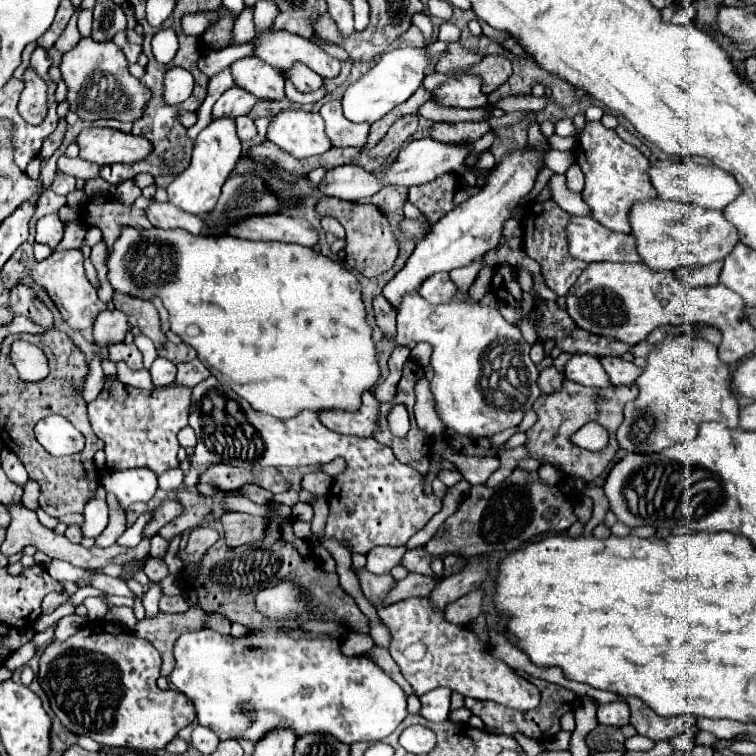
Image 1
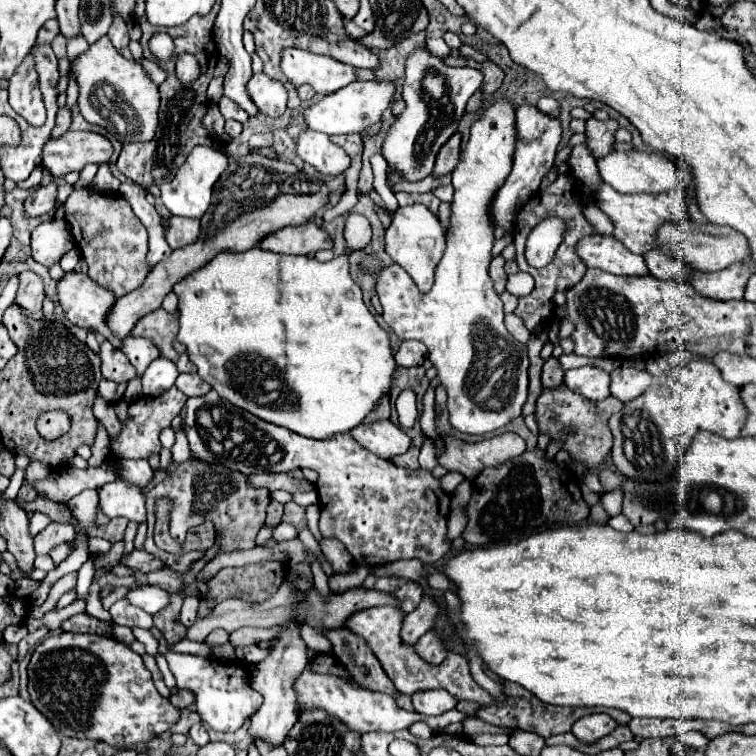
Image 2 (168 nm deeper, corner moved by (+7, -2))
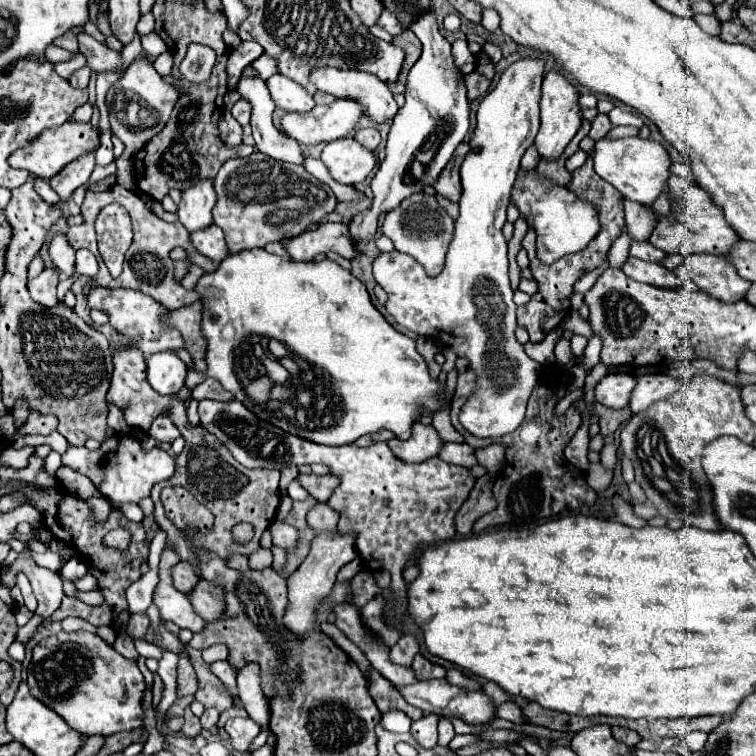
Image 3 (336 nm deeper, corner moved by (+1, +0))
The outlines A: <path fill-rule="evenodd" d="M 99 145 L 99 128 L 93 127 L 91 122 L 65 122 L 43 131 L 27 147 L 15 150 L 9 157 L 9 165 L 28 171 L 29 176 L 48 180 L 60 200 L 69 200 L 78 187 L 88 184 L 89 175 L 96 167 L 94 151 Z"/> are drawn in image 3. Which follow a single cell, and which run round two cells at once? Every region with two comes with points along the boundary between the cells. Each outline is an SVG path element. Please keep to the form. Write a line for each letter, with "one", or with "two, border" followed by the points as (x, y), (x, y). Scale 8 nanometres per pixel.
A: two, border (93, 152), (72, 160), (48, 180)

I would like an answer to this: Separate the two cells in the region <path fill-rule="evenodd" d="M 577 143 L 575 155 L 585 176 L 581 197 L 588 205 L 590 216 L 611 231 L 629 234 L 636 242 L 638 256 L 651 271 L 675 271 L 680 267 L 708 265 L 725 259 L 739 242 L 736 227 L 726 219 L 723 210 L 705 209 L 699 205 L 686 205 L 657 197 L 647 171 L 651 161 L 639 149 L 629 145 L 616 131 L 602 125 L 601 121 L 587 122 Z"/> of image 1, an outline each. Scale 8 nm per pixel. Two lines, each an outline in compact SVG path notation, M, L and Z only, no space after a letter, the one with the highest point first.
M601 121L587 122L578 139L575 155L585 176L581 197L588 205L589 217L611 231L630 234L629 212L633 203L657 196L647 174L651 161Z
M657 196L633 203L629 212L629 223L631 225L629 235L636 242L638 256L651 271L675 271L680 267L704 266L719 262L725 259L739 242L738 230L724 217L723 210L705 209L699 205L683 205Z

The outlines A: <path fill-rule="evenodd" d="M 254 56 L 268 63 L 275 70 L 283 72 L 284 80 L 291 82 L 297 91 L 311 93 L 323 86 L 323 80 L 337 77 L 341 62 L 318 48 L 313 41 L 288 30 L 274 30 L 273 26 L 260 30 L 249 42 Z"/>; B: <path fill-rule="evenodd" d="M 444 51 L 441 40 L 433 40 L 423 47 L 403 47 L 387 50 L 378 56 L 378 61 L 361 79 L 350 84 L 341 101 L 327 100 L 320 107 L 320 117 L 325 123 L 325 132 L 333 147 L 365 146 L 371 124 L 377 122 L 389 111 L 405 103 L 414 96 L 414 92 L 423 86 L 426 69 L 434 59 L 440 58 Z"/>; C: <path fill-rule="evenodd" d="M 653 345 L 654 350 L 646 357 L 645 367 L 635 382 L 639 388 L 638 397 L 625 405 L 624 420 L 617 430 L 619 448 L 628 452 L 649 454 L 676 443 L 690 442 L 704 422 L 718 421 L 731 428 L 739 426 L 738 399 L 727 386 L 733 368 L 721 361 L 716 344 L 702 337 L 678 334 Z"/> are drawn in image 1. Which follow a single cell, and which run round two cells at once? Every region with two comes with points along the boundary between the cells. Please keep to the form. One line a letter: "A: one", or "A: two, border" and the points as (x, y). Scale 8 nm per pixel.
A: two, border (283, 72), (295, 61), (300, 61), (323, 79)
B: two, border (341, 101), (342, 113), (347, 118), (354, 122), (364, 121), (370, 124)
C: one

